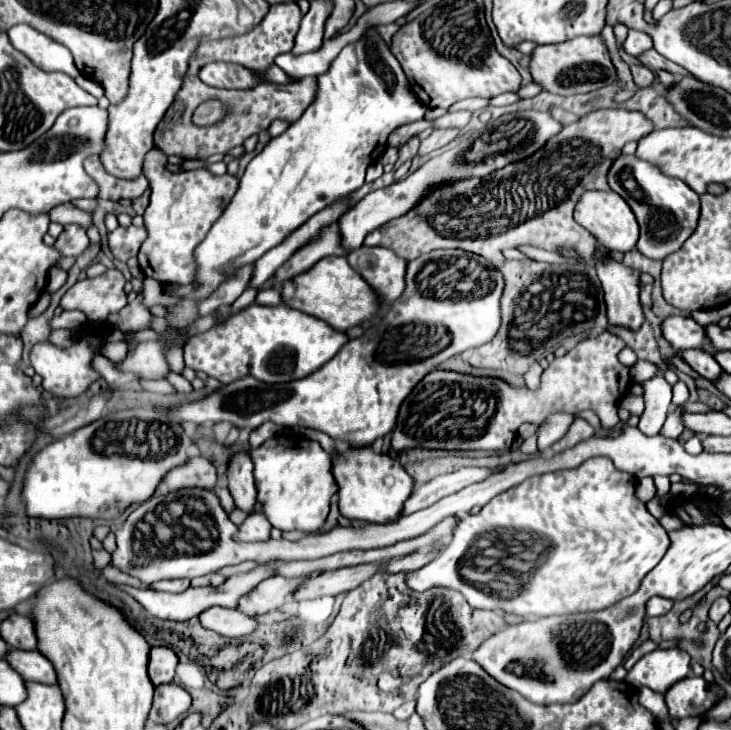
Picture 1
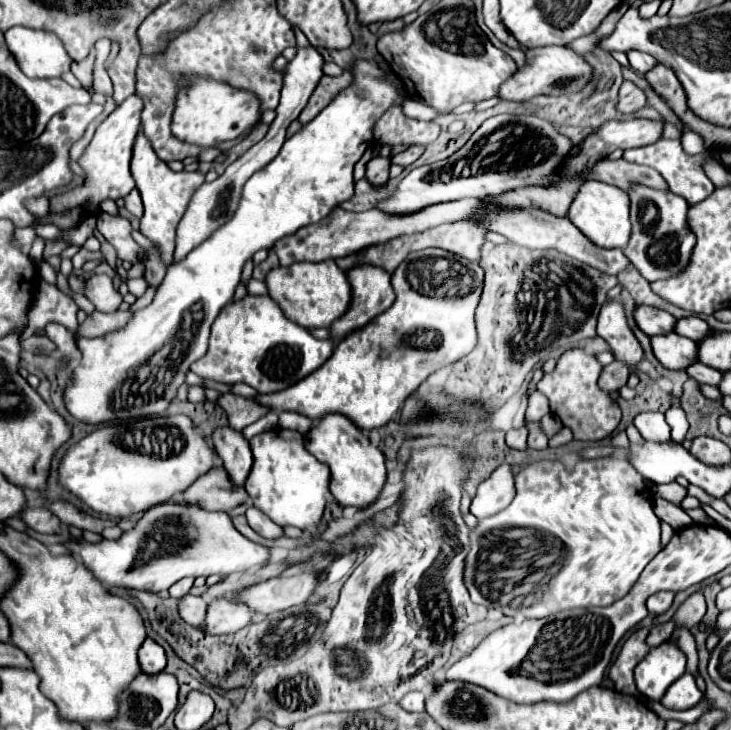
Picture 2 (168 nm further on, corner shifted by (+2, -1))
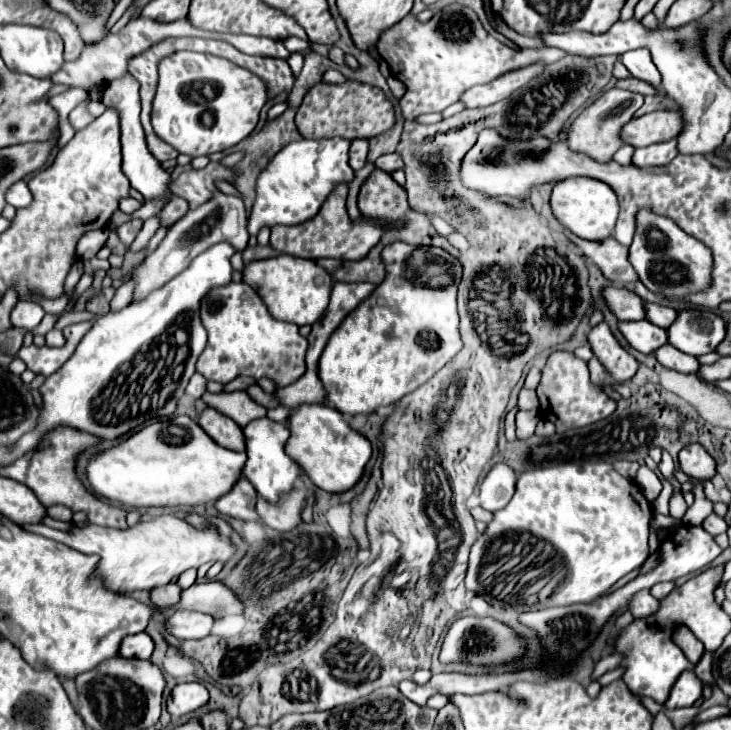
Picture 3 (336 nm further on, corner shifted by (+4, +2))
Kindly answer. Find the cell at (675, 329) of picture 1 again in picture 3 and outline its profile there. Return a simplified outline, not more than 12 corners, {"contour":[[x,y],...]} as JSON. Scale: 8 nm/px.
{"contour":[[617,286],[603,300],[617,320],[645,320],[641,298]]}

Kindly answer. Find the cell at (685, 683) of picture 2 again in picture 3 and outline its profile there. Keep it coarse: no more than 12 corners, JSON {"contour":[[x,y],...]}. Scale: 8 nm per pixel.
{"contour":[[683,672],[665,708],[693,706],[703,694],[695,672]]}

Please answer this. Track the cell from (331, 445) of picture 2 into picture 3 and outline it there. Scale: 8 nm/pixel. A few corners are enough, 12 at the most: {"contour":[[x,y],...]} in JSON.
{"contour":[[327,404],[289,414],[285,452],[317,488],[345,492],[371,444]]}

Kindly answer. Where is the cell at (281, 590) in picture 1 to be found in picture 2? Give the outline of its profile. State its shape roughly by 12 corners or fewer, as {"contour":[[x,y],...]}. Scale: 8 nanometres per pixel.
{"contour":[[235,599],[207,609],[207,633],[227,635],[251,623],[255,613]]}

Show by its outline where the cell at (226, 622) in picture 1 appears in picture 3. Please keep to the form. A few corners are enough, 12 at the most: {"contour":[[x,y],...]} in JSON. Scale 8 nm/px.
{"contour":[[177,584],[157,586],[149,600],[155,606],[173,606],[179,602]]}

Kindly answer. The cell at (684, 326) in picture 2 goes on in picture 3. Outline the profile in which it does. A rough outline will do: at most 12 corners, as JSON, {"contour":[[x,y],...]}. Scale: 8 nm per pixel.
{"contour":[[645,302],[645,320],[667,328],[677,316],[673,308]]}

